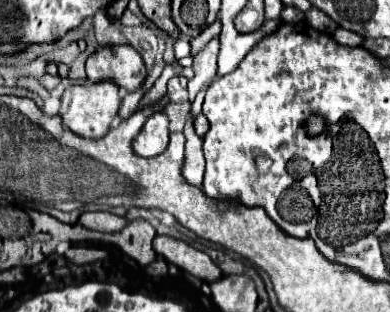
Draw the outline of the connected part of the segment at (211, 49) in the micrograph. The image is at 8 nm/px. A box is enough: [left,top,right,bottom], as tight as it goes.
[187,38,219,102]

